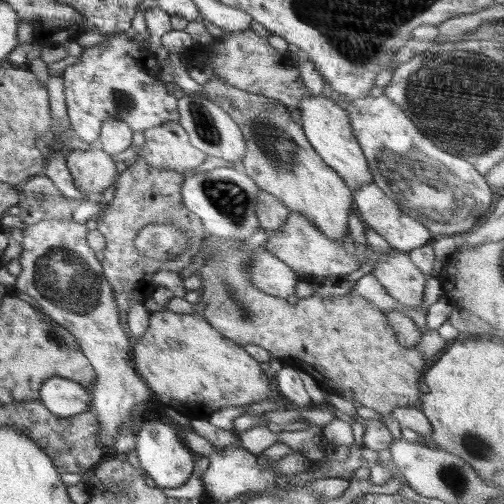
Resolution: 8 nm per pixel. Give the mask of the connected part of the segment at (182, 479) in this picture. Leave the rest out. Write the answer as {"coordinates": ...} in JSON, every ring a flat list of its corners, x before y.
{"coordinates":[[161,419,140,421,138,434,135,436,135,450,144,475,162,490,181,487,194,472,196,455,182,442,175,425,166,424]]}

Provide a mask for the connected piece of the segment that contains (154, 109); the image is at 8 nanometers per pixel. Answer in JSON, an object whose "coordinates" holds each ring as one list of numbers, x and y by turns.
{"coordinates":[[112,32,112,37,104,47,84,48,78,57,80,61,65,68,62,75,64,82,64,98,66,101,68,120,76,137,84,142,95,144,98,142,101,124,106,119,118,119,125,122,133,132,135,130,145,131,154,128,164,121,177,121,177,99,170,96,166,84,160,80,161,63,149,49,142,49,139,43,134,43,132,38,124,32]]}

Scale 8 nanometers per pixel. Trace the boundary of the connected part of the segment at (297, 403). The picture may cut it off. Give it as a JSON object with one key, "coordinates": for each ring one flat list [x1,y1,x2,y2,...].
{"coordinates":[[282,361,282,365,282,369,276,375,277,387,282,399,295,408,303,408,312,404,300,379,303,375,300,370,286,361]]}

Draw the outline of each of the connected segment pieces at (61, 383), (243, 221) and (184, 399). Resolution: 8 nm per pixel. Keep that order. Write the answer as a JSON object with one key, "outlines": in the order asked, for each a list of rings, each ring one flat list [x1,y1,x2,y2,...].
{"outlines":[[[52,376,40,387,39,399,44,406,61,417,91,410,92,393,77,382]],[[226,166,210,171,196,169,182,173,180,192,183,205,201,220,207,235,228,238,238,237,243,241,260,229,260,220,255,213,257,198,262,191,244,172]],[[163,309,154,311,150,314,148,328,136,341,131,356,135,372,159,398,162,407,172,407,191,421,209,419,212,414,228,406,247,406,264,400,279,401,280,396,271,391,269,378,260,369,260,363,242,345,216,332,198,314,178,314]]]}

